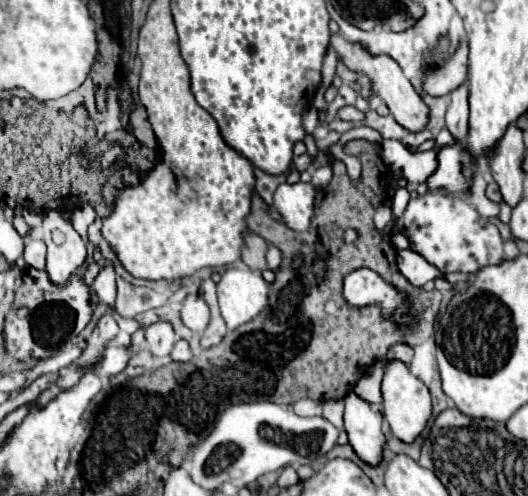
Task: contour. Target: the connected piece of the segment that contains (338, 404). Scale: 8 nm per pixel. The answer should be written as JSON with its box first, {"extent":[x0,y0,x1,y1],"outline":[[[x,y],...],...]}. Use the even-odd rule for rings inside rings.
{"extent":[322,400,344,430],"outline":[[[328,400],[322,404],[322,418],[330,420],[338,430],[342,430],[342,412],[344,412],[342,400]]]}

